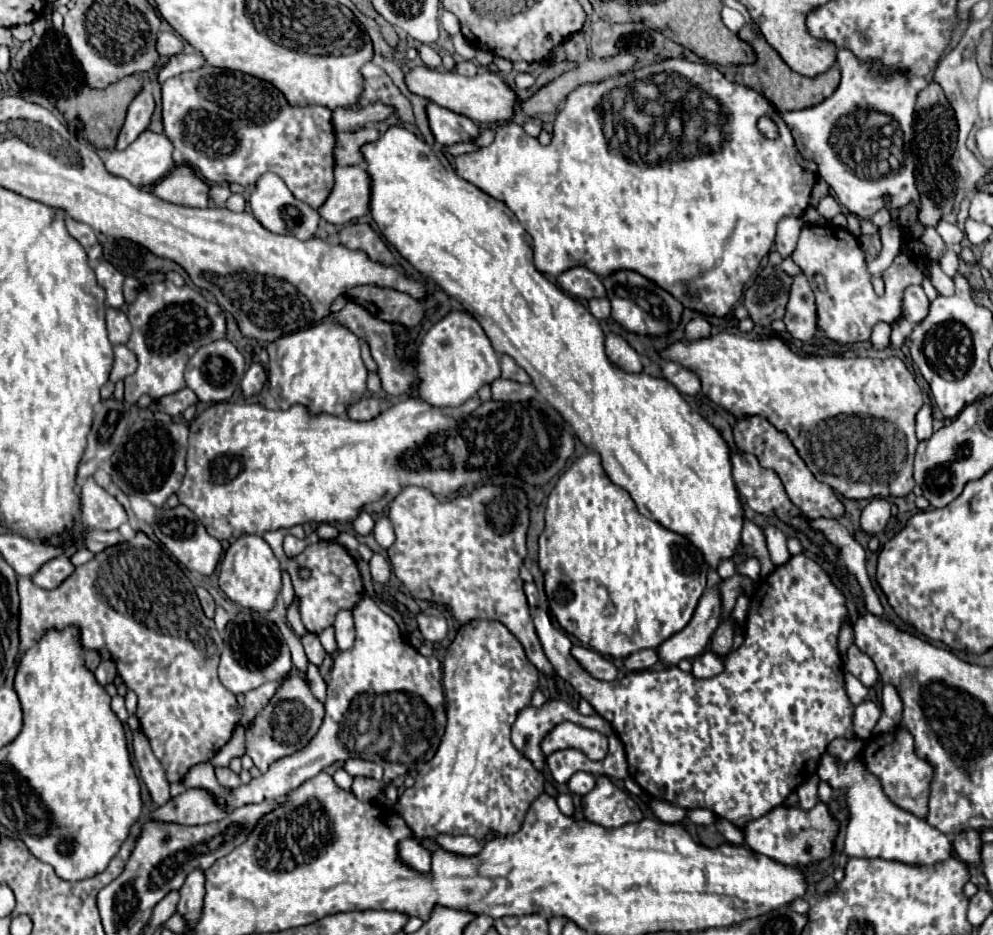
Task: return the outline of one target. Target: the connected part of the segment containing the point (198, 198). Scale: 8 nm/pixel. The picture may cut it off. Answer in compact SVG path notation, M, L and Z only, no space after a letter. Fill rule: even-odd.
M181 165L155 185L153 195L175 205L207 207L207 191L209 187L199 177L195 177L191 167Z

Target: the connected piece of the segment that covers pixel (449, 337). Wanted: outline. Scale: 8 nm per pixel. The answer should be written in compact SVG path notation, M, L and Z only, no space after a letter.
M461 311L445 315L425 333L417 347L415 361L419 377L419 397L435 407L463 405L467 399L475 397L485 383L495 381L501 373L499 355L491 347L489 337L469 313Z

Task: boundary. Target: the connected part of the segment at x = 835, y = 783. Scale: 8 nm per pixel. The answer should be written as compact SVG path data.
M823 753L817 775L829 783L835 791L841 791L849 807L849 827L845 839L845 853L849 857L879 857L887 861L899 861L907 865L937 865L951 857L951 841L939 829L927 821L899 809L883 793L879 779L867 769L867 765L855 757L851 761L839 761L831 753Z

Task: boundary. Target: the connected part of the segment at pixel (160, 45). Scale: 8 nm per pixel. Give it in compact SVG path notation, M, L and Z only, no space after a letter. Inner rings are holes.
M161 31L159 37L157 37L157 53L159 55L175 55L183 49L183 39L177 37L175 33L171 31Z

